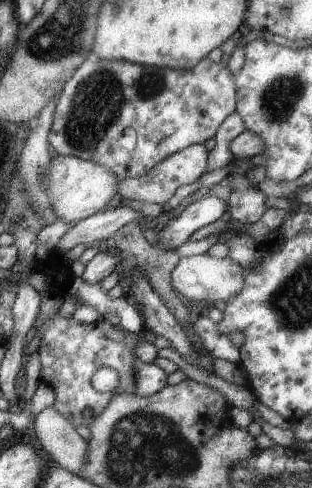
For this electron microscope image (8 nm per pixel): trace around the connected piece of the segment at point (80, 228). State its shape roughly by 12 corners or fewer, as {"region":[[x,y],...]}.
{"region":[[129,207],[78,221],[55,244],[65,254],[99,245],[140,216]]}

